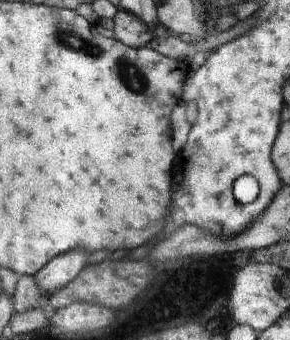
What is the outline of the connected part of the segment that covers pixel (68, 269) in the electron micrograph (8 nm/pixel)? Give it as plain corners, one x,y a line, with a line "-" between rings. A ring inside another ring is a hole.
73,250
73,254
61,254
34,274
40,294
49,297
49,294
59,290
64,284
73,281
74,278
87,265
89,254
83,250

